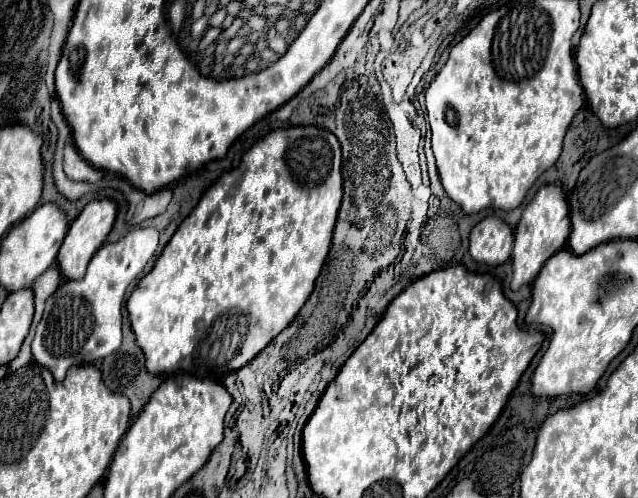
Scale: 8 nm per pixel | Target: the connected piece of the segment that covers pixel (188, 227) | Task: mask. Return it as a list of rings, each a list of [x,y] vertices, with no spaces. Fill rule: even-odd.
[[[294,126],[286,130],[274,130],[258,140],[244,156],[240,166],[220,176],[216,184],[212,184],[206,194],[200,198],[198,206],[192,210],[192,214],[180,224],[180,228],[174,232],[166,248],[162,250],[160,258],[156,260],[154,268],[148,276],[144,276],[132,296],[126,302],[132,330],[136,334],[136,342],[146,354],[146,368],[154,374],[170,374],[176,370],[186,370],[196,374],[198,378],[212,378],[220,380],[224,374],[234,372],[248,364],[254,356],[258,356],[300,312],[304,302],[314,290],[314,282],[324,266],[324,260],[328,256],[330,244],[332,244],[332,230],[336,222],[336,214],[342,200],[342,158],[340,158],[340,142],[338,138],[324,128],[318,126]]]

